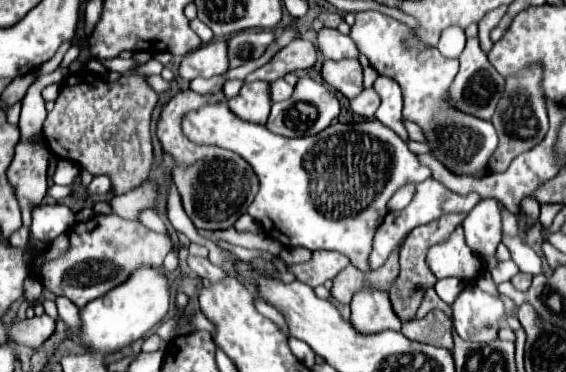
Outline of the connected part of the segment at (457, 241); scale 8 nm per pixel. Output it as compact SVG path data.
M458 226L446 242L430 248L428 264L436 278L452 276L462 282L472 282L484 272L482 258L478 258L464 242L462 226Z

